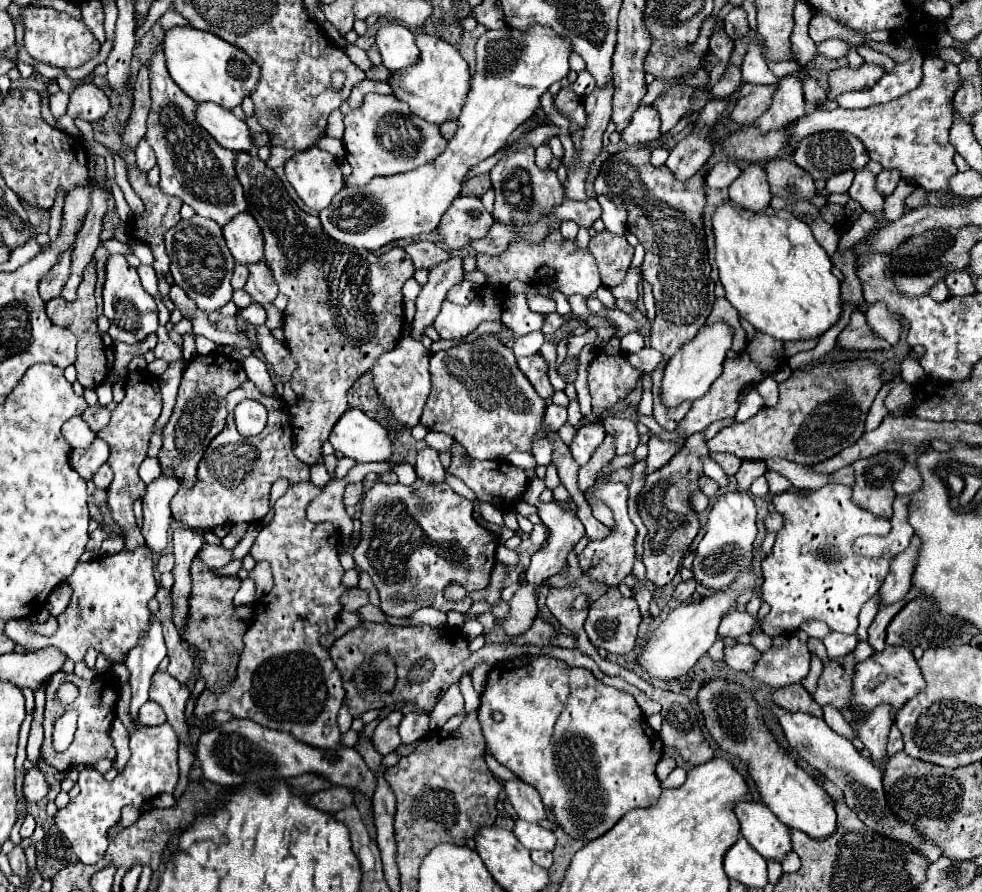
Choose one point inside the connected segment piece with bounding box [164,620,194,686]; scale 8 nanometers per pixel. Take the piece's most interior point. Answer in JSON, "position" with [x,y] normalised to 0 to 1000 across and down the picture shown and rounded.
{"position":[184,744]}

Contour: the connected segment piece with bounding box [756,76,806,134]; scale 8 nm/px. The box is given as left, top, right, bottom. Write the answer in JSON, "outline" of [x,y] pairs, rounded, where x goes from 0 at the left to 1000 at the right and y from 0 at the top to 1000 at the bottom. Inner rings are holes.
{"outline":[[[798,85],[792,90],[792,101],[788,105],[784,123],[772,132],[772,143],[780,150],[784,146],[794,146],[811,137],[821,128],[821,114],[817,105],[817,92],[811,85]]]}

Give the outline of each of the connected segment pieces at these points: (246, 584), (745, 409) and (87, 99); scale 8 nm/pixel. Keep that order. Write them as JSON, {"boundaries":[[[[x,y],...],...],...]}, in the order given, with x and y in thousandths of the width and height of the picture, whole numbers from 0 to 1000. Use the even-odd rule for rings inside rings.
{"boundaries":[[[[251,648],[251,650],[246,650],[246,655],[244,655],[244,661],[240,664],[240,668],[238,668],[238,677],[240,679],[253,679],[255,675],[259,675],[261,673],[261,655],[259,655],[259,650],[255,650],[255,648]]],[[[766,437],[758,451],[754,453],[752,457],[752,464],[749,464],[749,473],[758,473],[760,469],[766,469],[774,457],[778,457],[778,448],[774,446],[774,442],[770,437]]],[[[84,94],[84,96],[77,96],[77,101],[71,105],[69,130],[96,137],[96,135],[102,135],[110,126],[110,121],[112,121],[112,114],[106,101],[102,101],[96,94]]]]}

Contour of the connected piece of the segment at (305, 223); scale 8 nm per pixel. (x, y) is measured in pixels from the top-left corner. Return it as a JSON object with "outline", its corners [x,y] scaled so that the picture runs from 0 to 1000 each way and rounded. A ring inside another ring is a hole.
{"outline":[[[242,170],[240,195],[248,209],[253,233],[267,256],[269,294],[285,327],[293,332],[291,388],[303,406],[295,433],[305,446],[305,453],[295,457],[301,480],[297,507],[312,522],[328,520],[328,498],[346,464],[354,460],[352,439],[389,395],[399,392],[409,379],[409,318],[422,309],[422,298],[409,278],[383,285],[346,276],[334,267],[326,247],[301,231],[279,191],[263,175]]]}

